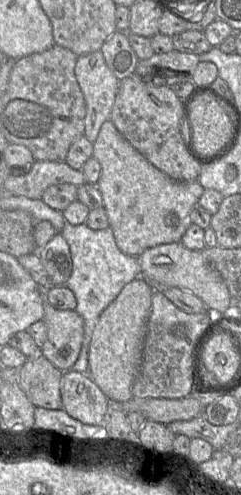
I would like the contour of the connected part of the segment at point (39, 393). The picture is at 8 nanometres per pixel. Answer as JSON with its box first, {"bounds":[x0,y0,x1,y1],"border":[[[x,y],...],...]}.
{"bounds":[19,355,63,409],"border":[[[43,355],[28,358],[19,369],[19,385],[35,407],[63,409],[60,395],[62,371]]]}

